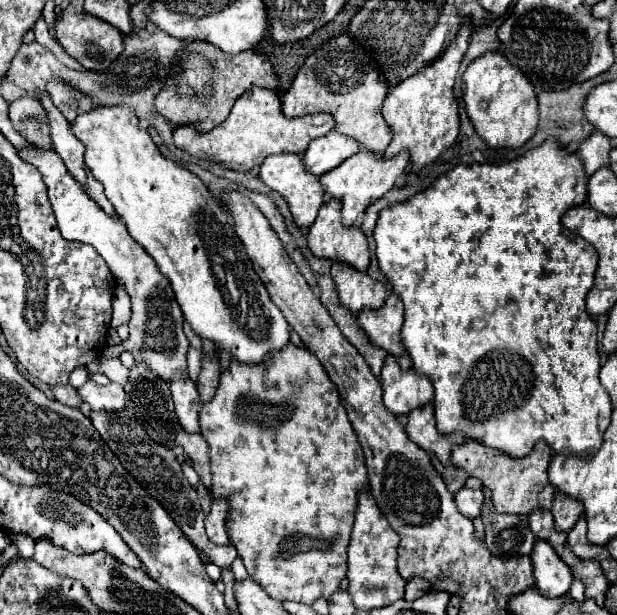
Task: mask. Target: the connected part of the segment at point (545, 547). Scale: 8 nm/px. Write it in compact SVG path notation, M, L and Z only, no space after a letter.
M536 540L530 558L532 558L532 566L534 566L536 588L542 596L556 598L556 596L564 596L570 590L572 572L556 556L556 552L550 548L548 542Z

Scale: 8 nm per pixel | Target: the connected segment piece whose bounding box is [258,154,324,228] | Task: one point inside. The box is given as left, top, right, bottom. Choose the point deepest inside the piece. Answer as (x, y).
(284, 173)

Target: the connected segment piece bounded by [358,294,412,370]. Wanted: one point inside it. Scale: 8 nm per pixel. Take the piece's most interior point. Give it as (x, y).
(382, 326)

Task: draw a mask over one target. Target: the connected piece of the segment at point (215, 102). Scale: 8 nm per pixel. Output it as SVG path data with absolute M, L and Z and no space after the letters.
M190 40L188 42L188 50L202 54L204 58L208 58L216 66L214 68L214 80L212 80L214 94L212 94L212 98L196 98L196 100L190 100L186 96L178 96L174 86L168 86L168 88L164 86L158 92L156 100L154 100L154 108L172 126L190 126L192 124L200 134L202 132L208 132L208 130L216 128L228 116L228 112L230 112L232 104L236 102L236 98L240 94L244 94L248 88L252 88L252 86L270 88L270 90L276 88L276 74L274 74L270 62L264 60L254 50L244 50L240 54L226 54L220 48L216 48L216 46L208 44L208 42L198 42L198 40Z

